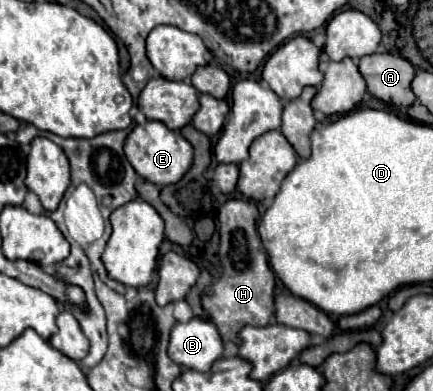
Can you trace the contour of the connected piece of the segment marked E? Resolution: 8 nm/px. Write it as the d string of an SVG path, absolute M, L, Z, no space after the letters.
M147 121L145 125L135 125L125 141L125 155L133 169L147 181L155 185L177 183L193 163L191 143L177 131L167 129L161 121Z

